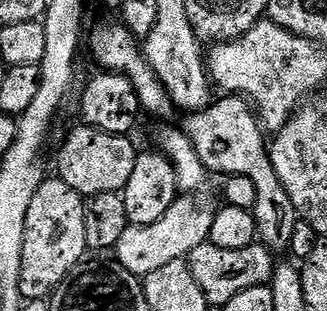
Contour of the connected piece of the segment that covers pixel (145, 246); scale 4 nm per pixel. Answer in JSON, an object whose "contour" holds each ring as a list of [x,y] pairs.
{"contour":[[[180,195],[176,202],[166,211],[162,219],[149,226],[129,224],[126,231],[122,231],[122,239],[118,239],[114,250],[119,268],[135,273],[144,278],[150,271],[158,271],[158,267],[166,267],[166,263],[187,258],[194,247],[205,244],[212,232],[213,206],[204,205],[195,201],[192,195]]]}

